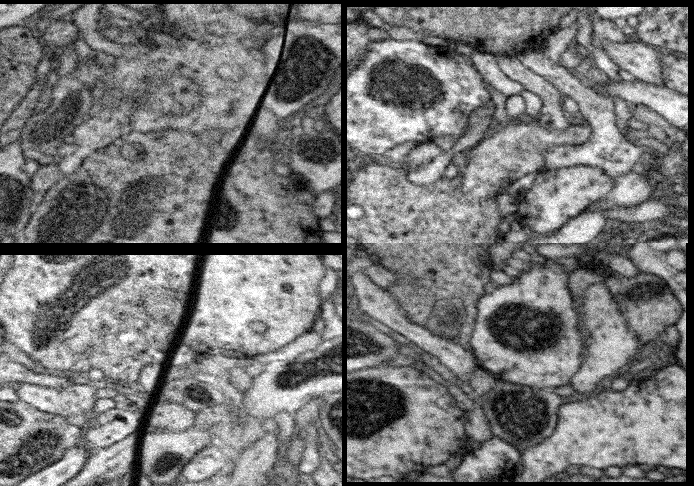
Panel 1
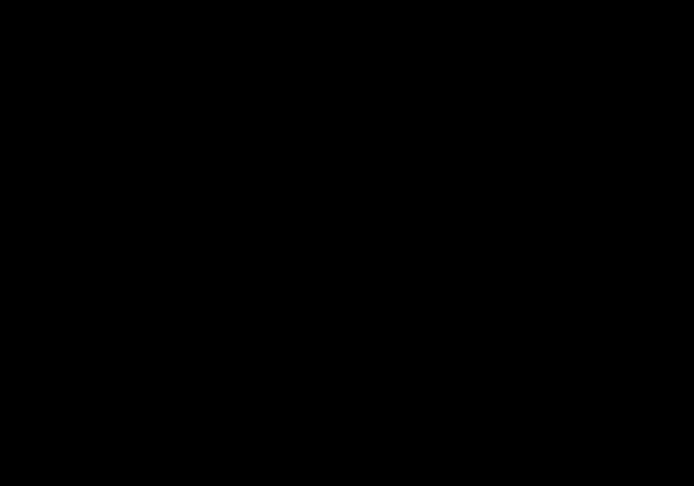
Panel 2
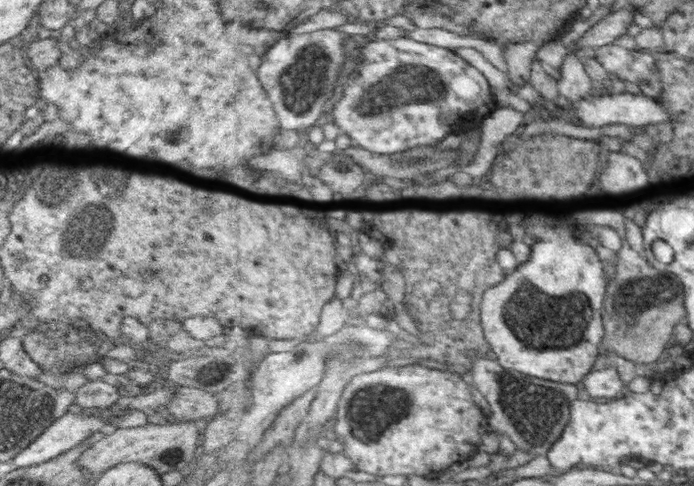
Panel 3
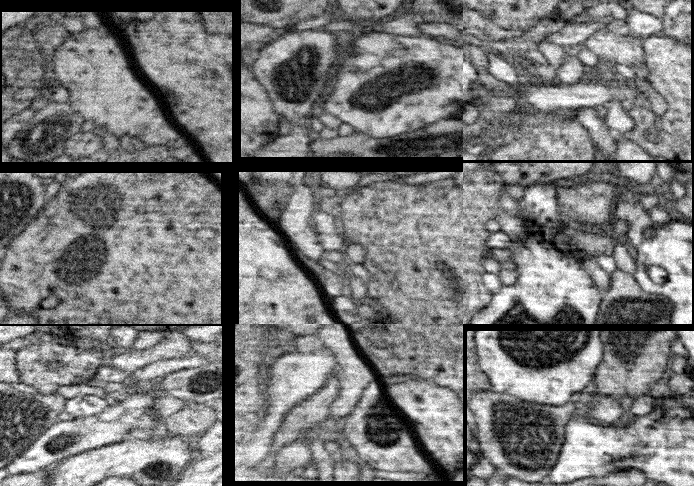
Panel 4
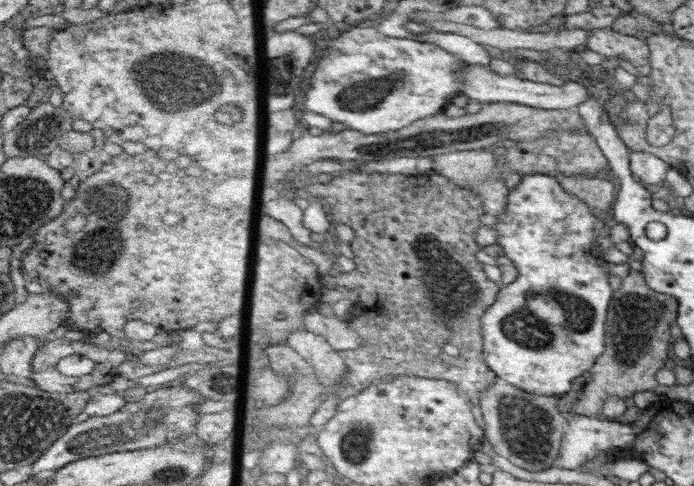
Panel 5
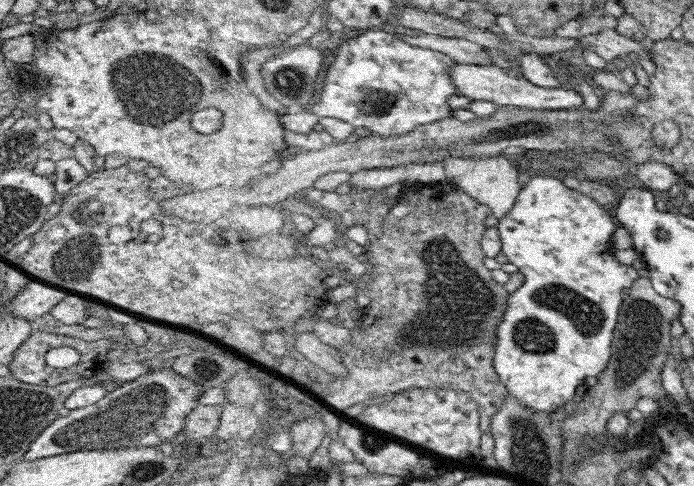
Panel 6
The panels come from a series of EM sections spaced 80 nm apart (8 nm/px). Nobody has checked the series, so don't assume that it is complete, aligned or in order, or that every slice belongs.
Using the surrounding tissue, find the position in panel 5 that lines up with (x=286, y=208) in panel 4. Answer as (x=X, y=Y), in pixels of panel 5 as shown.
(x=274, y=191)

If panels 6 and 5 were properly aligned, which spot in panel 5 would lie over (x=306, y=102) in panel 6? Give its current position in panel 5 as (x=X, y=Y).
(x=289, y=96)

